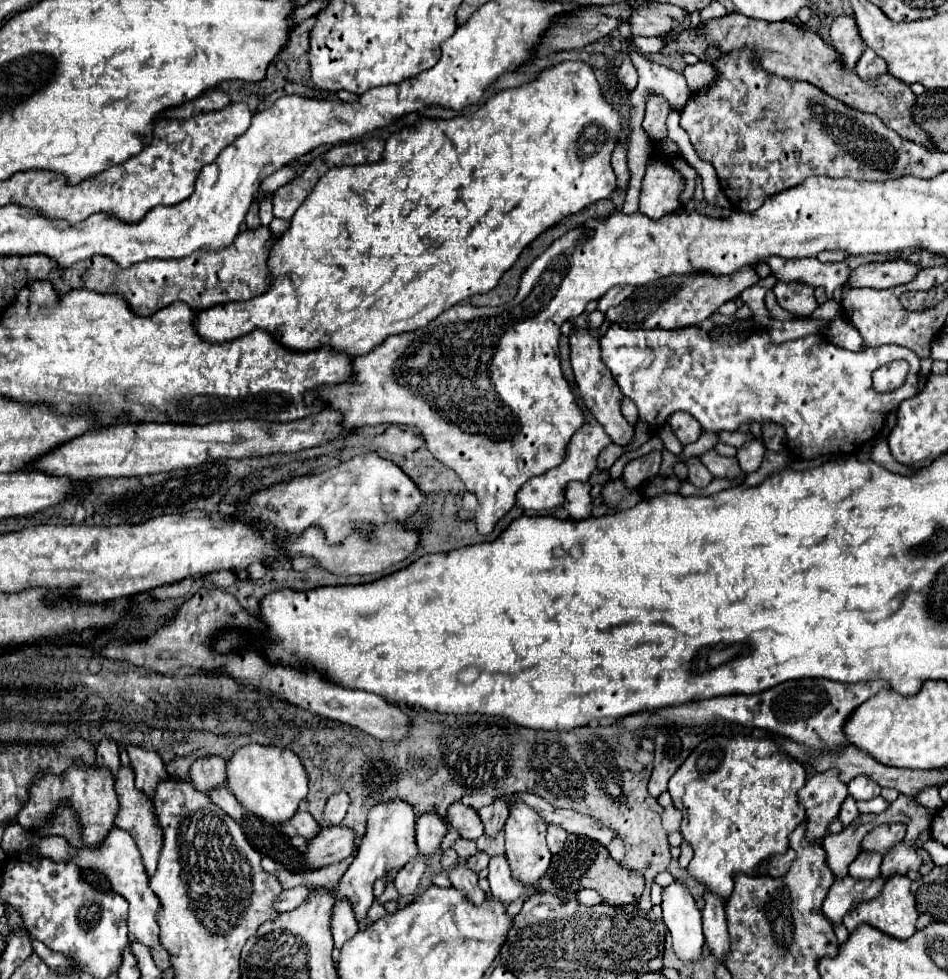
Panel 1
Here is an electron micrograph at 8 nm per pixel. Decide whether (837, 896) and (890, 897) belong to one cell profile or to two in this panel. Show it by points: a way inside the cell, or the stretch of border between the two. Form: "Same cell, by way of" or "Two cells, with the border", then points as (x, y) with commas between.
Two cells, with the border (843, 923), (844, 915), (848, 911), (851, 911), (860, 903), (872, 901), (881, 893), (885, 880)

